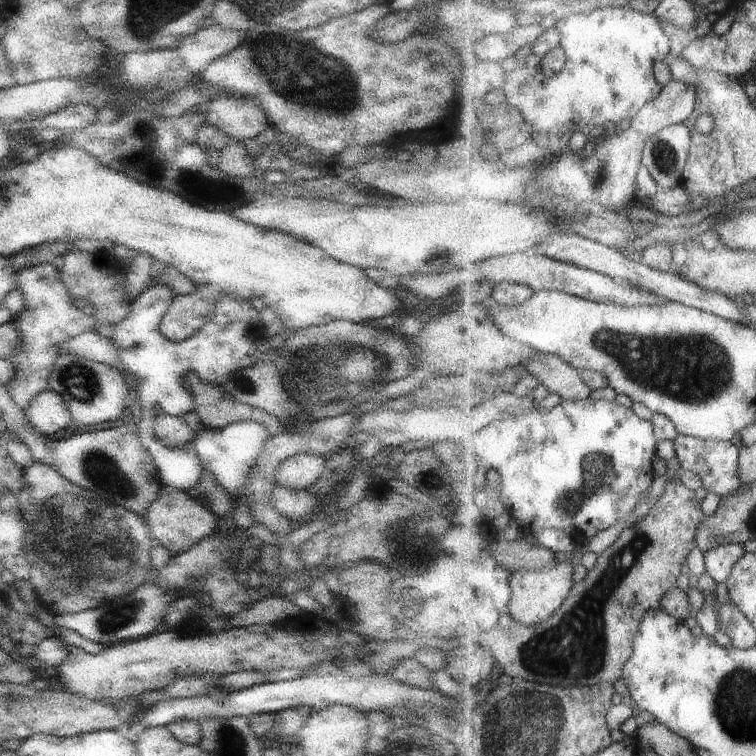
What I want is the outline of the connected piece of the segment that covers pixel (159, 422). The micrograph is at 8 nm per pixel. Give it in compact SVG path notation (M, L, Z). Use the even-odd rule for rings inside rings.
M162 413L153 419L154 431L158 442L167 447L185 447L194 443L197 433L182 419Z

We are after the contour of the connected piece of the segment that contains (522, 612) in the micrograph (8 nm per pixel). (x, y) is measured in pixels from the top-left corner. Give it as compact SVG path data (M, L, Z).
M568 560L539 571L523 570L513 573L511 585L514 594L510 601L507 621L522 623L526 626L541 625L565 604L566 599L573 593L575 583L574 566Z

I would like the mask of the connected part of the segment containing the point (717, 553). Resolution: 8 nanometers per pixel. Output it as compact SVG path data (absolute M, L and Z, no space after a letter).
M740 543L712 547L704 552L706 572L710 573L717 583L726 583L746 553L746 548Z

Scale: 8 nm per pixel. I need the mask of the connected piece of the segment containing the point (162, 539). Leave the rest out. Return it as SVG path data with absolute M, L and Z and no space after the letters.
M162 486L158 498L150 505L145 518L156 544L165 546L172 555L186 553L198 542L204 541L216 532L219 520L214 511L208 510L196 501L195 493L170 486Z

